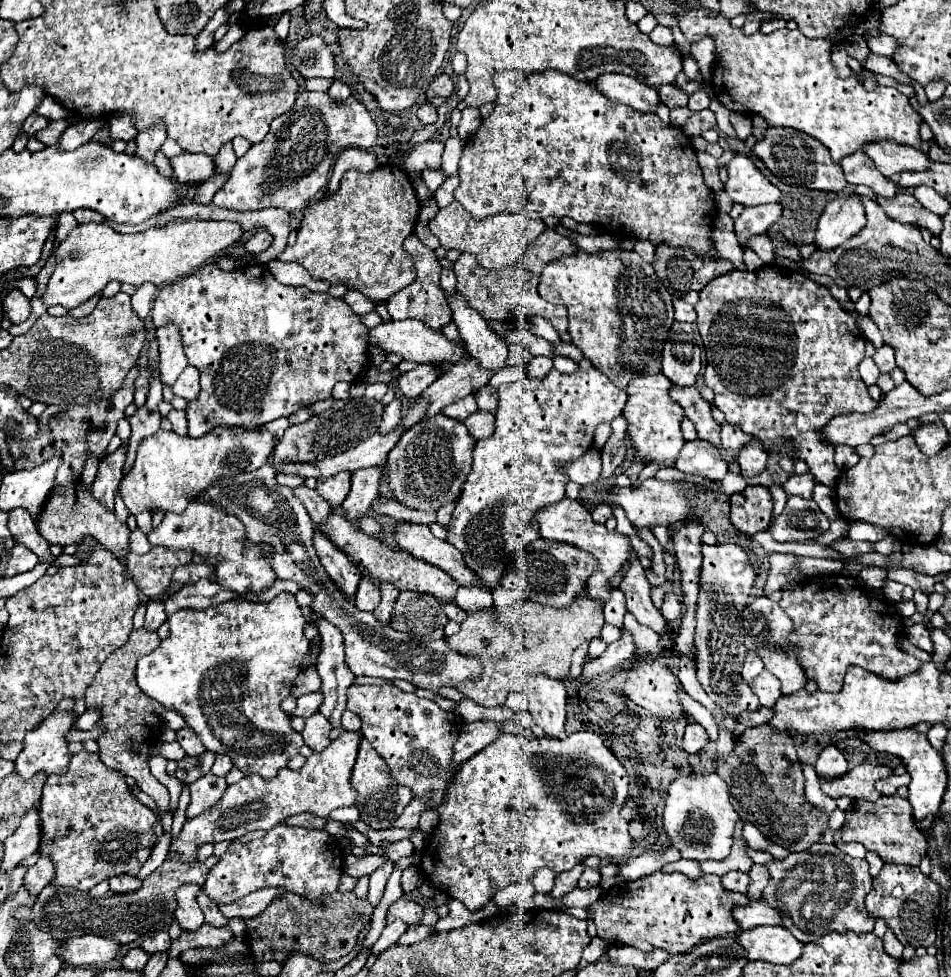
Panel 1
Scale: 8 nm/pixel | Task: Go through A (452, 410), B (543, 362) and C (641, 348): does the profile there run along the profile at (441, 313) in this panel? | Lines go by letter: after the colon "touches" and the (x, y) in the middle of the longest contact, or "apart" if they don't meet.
A: apart
B: apart
C: apart

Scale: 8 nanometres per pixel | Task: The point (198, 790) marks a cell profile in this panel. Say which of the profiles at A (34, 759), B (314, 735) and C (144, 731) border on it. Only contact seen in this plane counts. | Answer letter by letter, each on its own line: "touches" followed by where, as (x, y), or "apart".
A: apart
B: apart
C: apart

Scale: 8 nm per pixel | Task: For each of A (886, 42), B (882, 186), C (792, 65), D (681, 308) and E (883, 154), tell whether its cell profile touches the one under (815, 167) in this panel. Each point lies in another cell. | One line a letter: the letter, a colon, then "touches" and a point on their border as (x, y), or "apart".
A: apart
B: touches (844, 174)
C: touches (812, 137)
D: apart
E: apart

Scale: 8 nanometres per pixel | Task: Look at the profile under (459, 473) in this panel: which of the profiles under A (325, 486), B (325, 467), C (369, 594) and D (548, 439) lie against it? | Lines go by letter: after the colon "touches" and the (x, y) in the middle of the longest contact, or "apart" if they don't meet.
A: apart
B: touches (394, 446)
C: apart
D: touches (468, 472)

